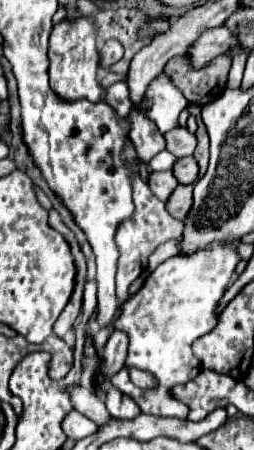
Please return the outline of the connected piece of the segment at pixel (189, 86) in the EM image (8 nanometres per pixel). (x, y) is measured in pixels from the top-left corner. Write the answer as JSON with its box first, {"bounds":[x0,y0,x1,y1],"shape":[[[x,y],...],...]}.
{"bounds":[164,55,230,105],"shape":[[[228,55],[212,61],[212,65],[208,65],[202,71],[190,69],[184,57],[174,57],[164,67],[164,73],[192,105],[206,105],[214,101],[220,95],[220,87],[222,91],[226,89],[228,71],[230,71]]]}

